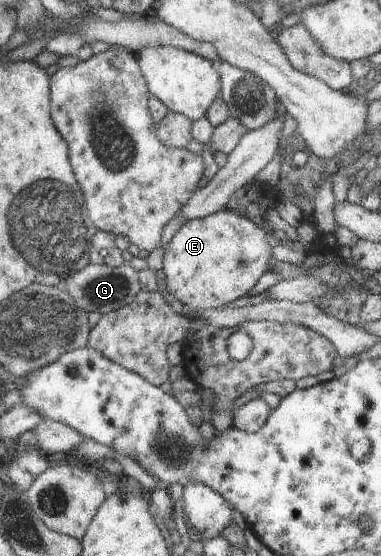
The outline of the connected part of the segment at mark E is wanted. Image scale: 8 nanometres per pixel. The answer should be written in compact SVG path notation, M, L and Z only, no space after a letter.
M218 211L201 219L189 220L173 236L163 260L163 271L169 294L175 300L190 306L195 312L206 309L222 309L235 300L246 296L262 274L269 270L272 247L266 241L267 233L250 218L239 215L239 211Z

